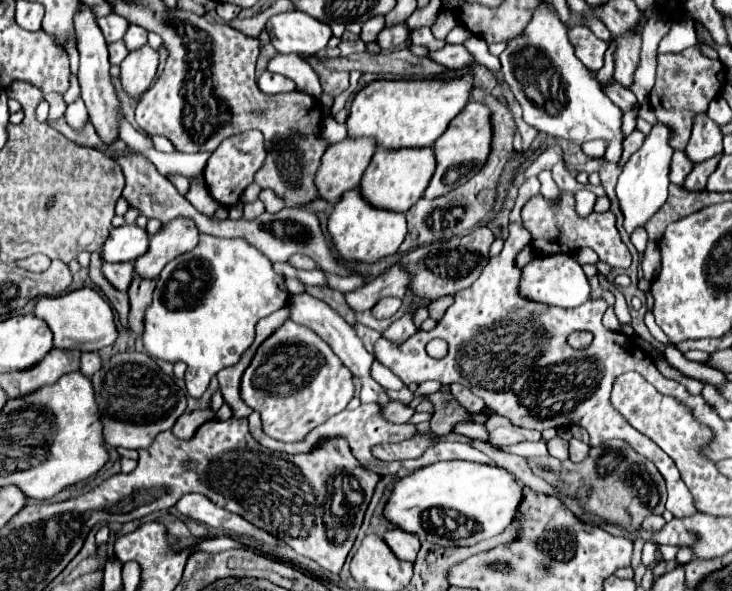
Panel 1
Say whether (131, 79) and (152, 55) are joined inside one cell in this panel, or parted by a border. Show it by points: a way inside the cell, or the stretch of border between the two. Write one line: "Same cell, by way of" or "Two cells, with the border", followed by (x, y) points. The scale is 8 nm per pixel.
Same cell, by way of (139, 68)

